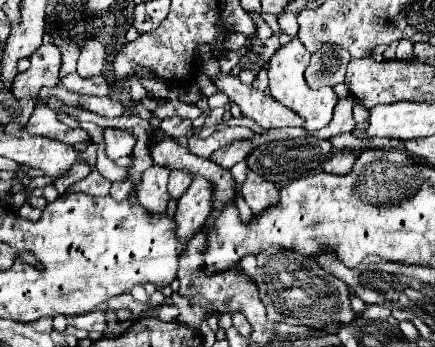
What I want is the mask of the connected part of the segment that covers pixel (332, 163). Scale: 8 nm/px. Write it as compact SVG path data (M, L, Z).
M333 151L333 157L329 157L323 163L323 171L331 175L349 175L353 163L355 163L355 155L351 151Z

